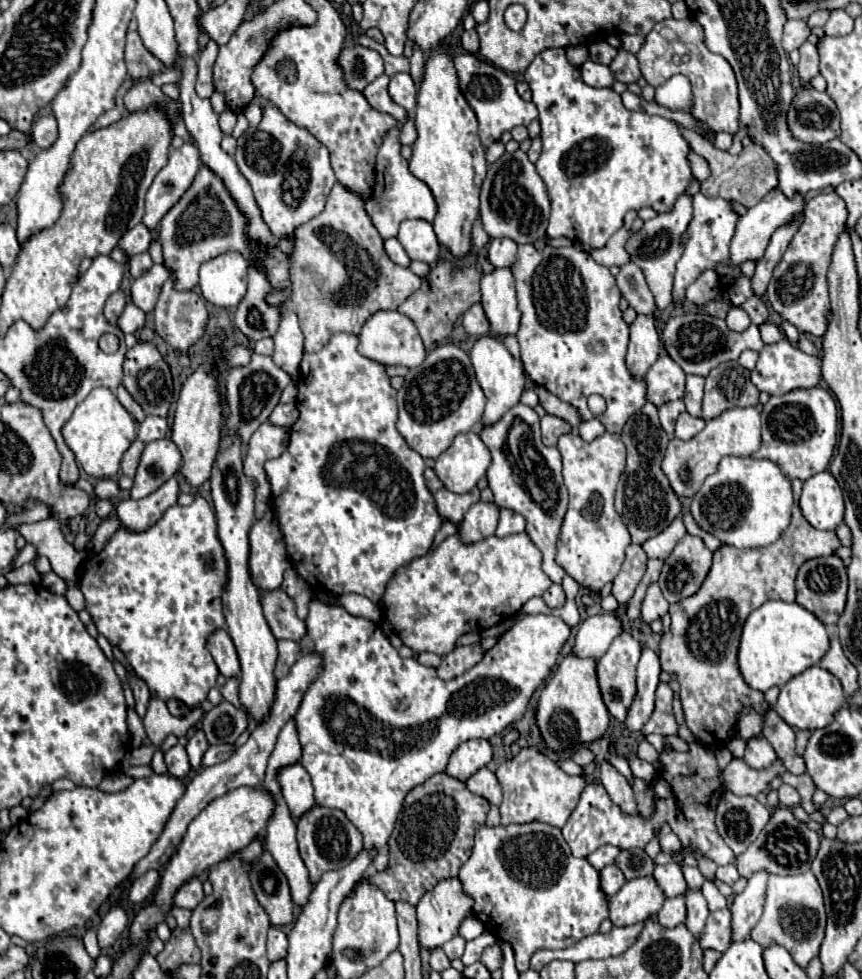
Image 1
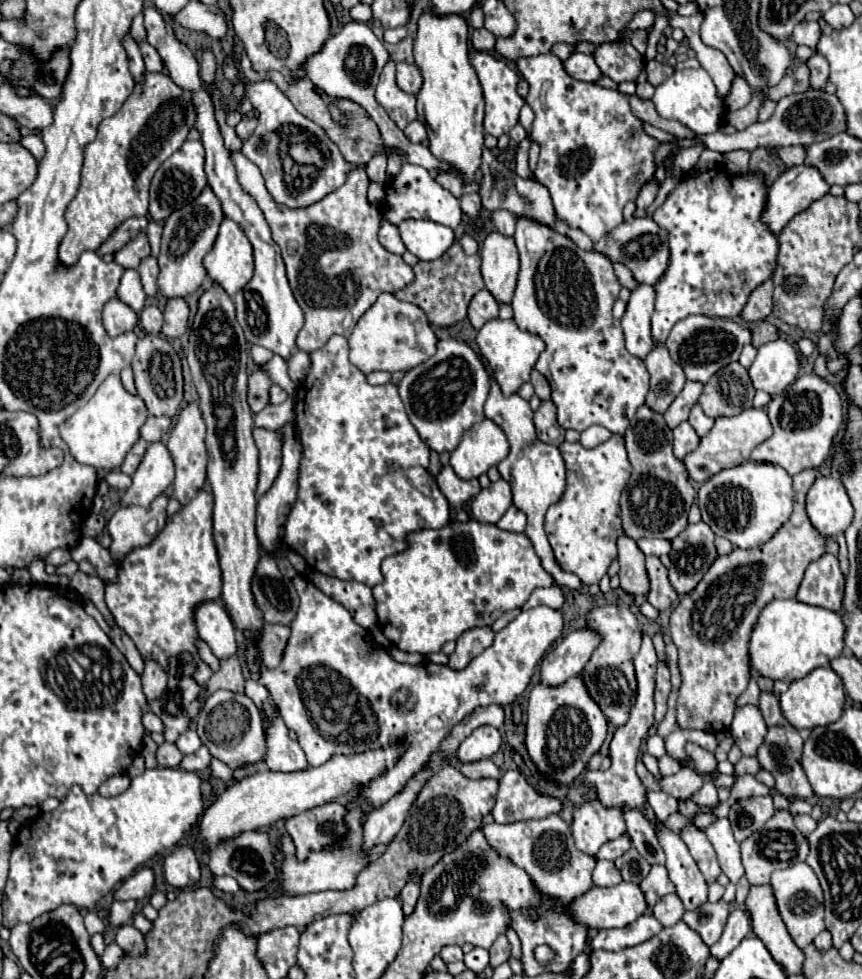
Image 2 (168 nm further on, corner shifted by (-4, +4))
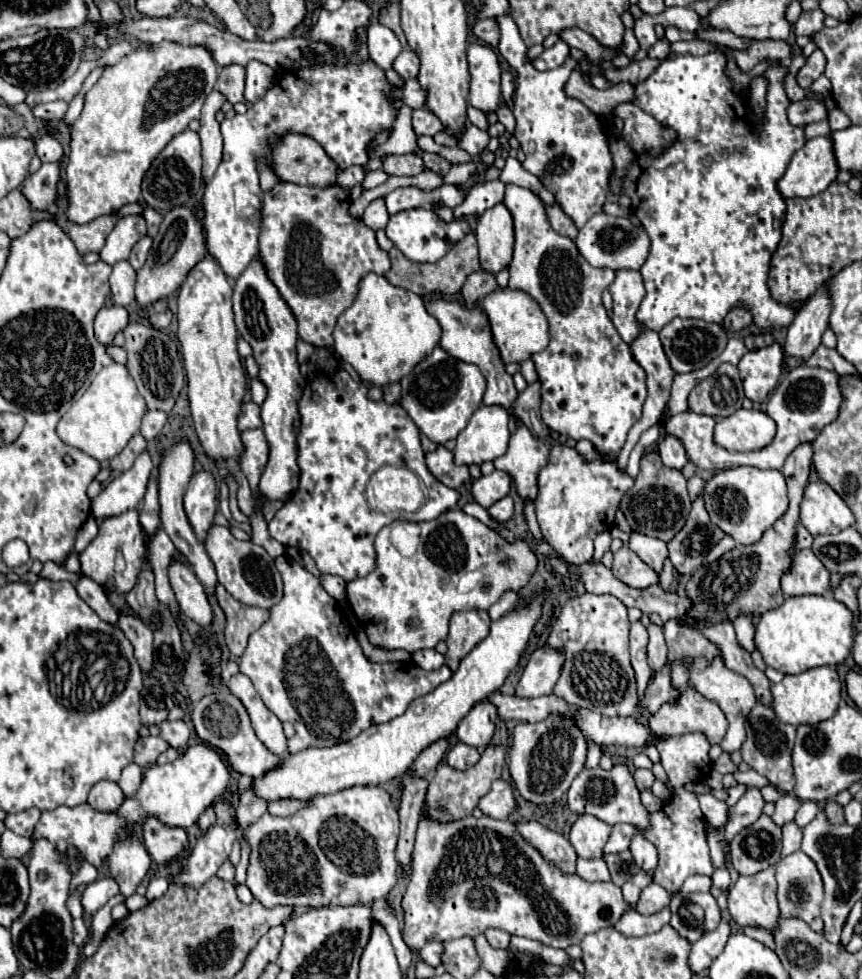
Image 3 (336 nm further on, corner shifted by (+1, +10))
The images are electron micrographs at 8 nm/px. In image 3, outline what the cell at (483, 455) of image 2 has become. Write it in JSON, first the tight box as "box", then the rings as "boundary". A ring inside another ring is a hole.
{"box":[453,405,509,465],"boundary":[[[481,405],[467,427],[457,435],[453,461],[455,465],[481,465],[507,453],[507,447],[509,413],[499,405]]]}

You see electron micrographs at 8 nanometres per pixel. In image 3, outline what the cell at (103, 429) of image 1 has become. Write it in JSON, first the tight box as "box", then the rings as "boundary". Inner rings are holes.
{"box":[57,363,145,461],"boundary":[[[111,363],[99,371],[99,375],[89,385],[87,393],[79,401],[75,401],[75,405],[59,419],[57,435],[67,445],[81,449],[97,461],[113,459],[127,447],[129,439],[139,431],[145,411],[145,401],[139,395],[137,385],[127,373],[127,369],[119,363]]]}

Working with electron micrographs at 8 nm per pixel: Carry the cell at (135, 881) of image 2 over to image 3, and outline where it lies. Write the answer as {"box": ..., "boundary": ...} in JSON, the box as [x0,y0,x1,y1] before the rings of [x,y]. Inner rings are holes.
{"box":[81,877,119,915],"boundary":[[[105,877],[89,883],[81,895],[85,915],[93,915],[95,911],[99,911],[117,893],[119,893],[119,885],[113,877]]]}

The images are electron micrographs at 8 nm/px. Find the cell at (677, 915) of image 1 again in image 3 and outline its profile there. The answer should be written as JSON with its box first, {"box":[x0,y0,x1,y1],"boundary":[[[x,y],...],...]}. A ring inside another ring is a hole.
{"box":[635,883,673,915],"boundary":[[[651,883],[641,891],[641,897],[639,897],[635,909],[641,915],[653,915],[653,913],[659,913],[661,909],[669,907],[671,897],[673,897],[673,893],[669,893],[665,887],[661,887],[657,883]]]}

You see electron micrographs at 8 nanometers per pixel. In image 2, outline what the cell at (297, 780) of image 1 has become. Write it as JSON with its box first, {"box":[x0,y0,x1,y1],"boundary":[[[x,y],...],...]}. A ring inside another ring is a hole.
{"box":[260,701,308,771],"boundary":[[[264,701],[260,713],[268,745],[266,765],[272,771],[302,771],[304,767],[308,767],[304,751],[300,749],[298,741],[288,737],[288,727],[280,719],[274,705]]]}

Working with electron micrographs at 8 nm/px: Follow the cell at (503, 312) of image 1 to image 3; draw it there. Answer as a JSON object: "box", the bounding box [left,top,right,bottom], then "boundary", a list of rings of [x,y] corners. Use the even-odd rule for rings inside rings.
{"box":[477,203,513,275],"boundary":[[[503,203],[487,209],[477,221],[477,243],[481,267],[497,275],[513,257],[513,219]]]}

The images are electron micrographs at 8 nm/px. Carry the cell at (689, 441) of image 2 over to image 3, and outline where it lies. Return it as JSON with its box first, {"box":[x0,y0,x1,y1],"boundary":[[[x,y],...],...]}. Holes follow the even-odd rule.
{"box":[657,435,687,469],"boundary":[[[665,435],[659,443],[657,443],[659,455],[663,459],[665,467],[673,467],[673,469],[683,469],[683,465],[687,463],[687,451],[683,449],[683,443],[677,437]]]}

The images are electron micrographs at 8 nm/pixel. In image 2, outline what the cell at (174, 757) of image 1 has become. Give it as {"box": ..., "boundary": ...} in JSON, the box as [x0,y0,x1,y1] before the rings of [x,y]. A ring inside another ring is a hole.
{"box":[156,741,182,767],"boundary":[[[164,741],[162,745],[158,745],[158,751],[156,751],[158,767],[178,767],[180,759],[182,759],[182,753],[178,751],[178,747],[174,743]]]}

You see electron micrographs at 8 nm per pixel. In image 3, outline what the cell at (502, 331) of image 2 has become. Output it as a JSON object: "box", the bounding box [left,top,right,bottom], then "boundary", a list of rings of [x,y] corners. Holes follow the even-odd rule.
{"box":[481,289,549,363],"boundary":[[[497,289],[489,293],[483,301],[481,307],[489,319],[491,325],[491,335],[493,341],[501,353],[503,363],[523,363],[527,361],[533,353],[543,351],[549,343],[549,333],[547,333],[547,319],[541,311],[541,307],[523,291],[513,291],[513,289]]]}

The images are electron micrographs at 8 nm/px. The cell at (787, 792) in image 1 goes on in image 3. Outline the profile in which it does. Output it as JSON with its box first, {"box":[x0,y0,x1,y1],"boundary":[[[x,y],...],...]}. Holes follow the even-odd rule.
{"box":[741,703,797,793],"boundary":[[[757,703],[747,717],[747,741],[741,747],[743,761],[755,769],[757,773],[765,775],[773,787],[777,787],[781,793],[793,793],[795,787],[795,775],[791,769],[791,749],[795,743],[795,731],[797,727],[781,723],[773,709]]]}

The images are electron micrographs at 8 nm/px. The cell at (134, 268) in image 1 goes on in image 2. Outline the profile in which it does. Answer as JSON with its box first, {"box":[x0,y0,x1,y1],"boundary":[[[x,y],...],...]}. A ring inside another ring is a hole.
{"box":[114,231,150,269],"boundary":[[[140,231],[120,251],[114,253],[114,261],[118,261],[118,265],[122,265],[124,269],[136,269],[140,265],[140,259],[144,259],[148,255],[150,255],[150,245],[148,245],[146,233]]]}

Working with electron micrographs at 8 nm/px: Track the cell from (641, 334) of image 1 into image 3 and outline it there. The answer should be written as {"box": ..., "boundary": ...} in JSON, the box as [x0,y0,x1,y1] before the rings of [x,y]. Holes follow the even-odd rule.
{"box":[609,271,643,343],"boundary":[[[617,271],[615,281],[609,287],[613,295],[613,325],[621,333],[623,341],[631,343],[639,337],[641,329],[637,323],[637,309],[643,301],[643,279],[639,271]]]}

